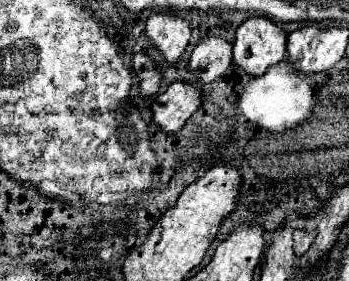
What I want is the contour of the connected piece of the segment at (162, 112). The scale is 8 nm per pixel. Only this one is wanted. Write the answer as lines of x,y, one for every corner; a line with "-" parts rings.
175,81
153,103
153,119
165,133
175,133
199,109
201,101
203,91
195,83

